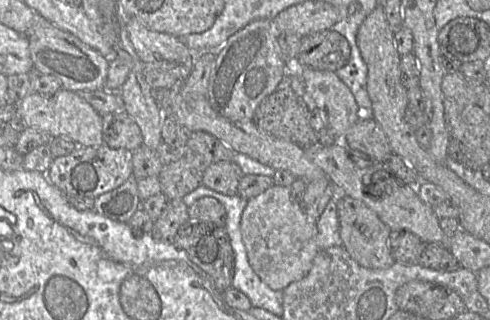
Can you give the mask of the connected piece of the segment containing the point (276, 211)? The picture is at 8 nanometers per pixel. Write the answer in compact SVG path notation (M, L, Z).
M272 185L260 195L249 199L241 216L240 229L251 268L272 290L283 291L291 283L307 276L320 251L317 245L317 222L305 214L302 202L300 204L292 200L290 187Z

